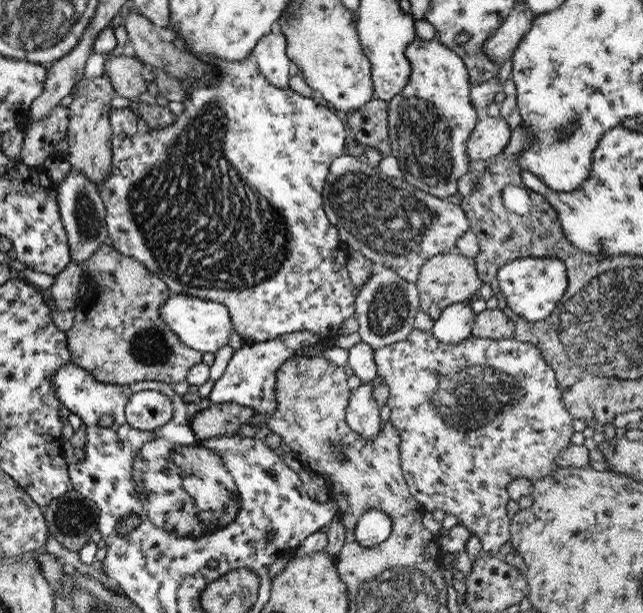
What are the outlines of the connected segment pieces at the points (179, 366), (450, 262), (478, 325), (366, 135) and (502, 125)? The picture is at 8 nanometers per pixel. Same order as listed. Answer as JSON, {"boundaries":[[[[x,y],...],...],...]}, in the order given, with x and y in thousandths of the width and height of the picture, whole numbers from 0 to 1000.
{"boundaries":[[[[157,400],[151,408],[145,409],[145,414],[138,416],[138,421],[129,427],[132,437],[132,450],[135,452],[135,470],[142,473],[142,483],[138,483],[138,502],[135,502],[135,489],[124,489],[129,493],[129,502],[132,502],[132,512],[129,512],[129,522],[117,522],[114,530],[101,543],[103,563],[109,574],[109,591],[120,595],[123,600],[131,600],[151,623],[160,626],[174,628],[202,628],[204,625],[219,622],[247,622],[261,628],[272,628],[275,623],[289,617],[291,605],[303,594],[313,589],[313,576],[306,574],[288,564],[271,542],[266,542],[257,530],[257,525],[247,519],[249,499],[263,486],[264,476],[257,467],[257,462],[244,454],[243,447],[238,447],[230,437],[226,437],[215,424],[194,418],[182,411],[176,403],[168,400]]],[[[703,409],[666,421],[655,432],[644,462],[650,473],[653,504],[677,524],[694,499],[720,491],[731,493],[731,488],[742,480],[750,460],[742,450],[737,424]]],[[[776,504],[737,511],[733,548],[742,551],[760,551],[764,555],[795,551],[799,545],[799,527]]],[[[572,163],[571,170],[565,170],[554,179],[540,183],[538,209],[549,220],[549,228],[565,238],[583,243],[594,256],[607,253],[607,238],[603,233],[602,212],[602,166],[596,163]]],[[[747,191],[723,233],[728,261],[757,261],[776,251],[793,223],[788,199],[773,192]]]]}

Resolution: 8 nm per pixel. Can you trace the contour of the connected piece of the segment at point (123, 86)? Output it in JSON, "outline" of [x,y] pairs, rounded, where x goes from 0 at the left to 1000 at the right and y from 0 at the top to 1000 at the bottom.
{"outline":[[[202,86],[188,91],[170,91],[160,104],[160,119],[166,122],[179,155],[199,160],[213,170],[213,157],[227,150],[227,132],[221,127],[221,104]]]}

